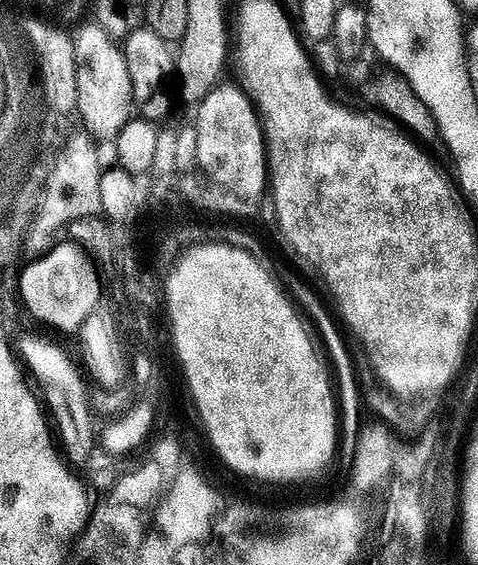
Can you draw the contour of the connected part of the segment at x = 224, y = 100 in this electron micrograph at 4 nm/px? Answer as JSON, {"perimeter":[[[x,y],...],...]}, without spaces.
{"perimeter":[[[215,85],[195,106],[195,162],[200,173],[213,182],[223,184],[223,188],[235,192],[237,198],[257,198],[267,190],[265,133],[261,130],[257,109],[240,85],[223,85]]]}

